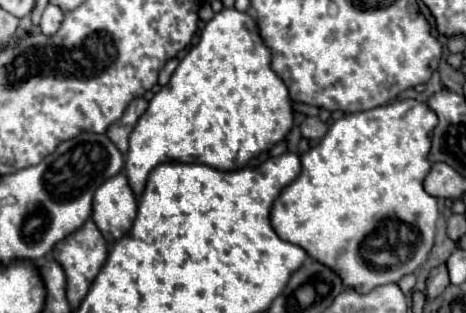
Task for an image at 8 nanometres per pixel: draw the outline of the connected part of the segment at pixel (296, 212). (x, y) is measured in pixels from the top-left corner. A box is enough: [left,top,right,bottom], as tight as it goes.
[270,100,438,294]

